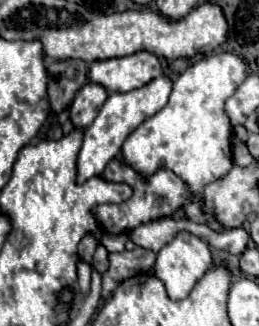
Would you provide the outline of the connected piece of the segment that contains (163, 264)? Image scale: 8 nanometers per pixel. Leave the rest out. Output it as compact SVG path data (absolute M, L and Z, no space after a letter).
M180 231L160 249L154 275L164 281L170 299L184 299L210 265L212 255L208 245L200 237Z

